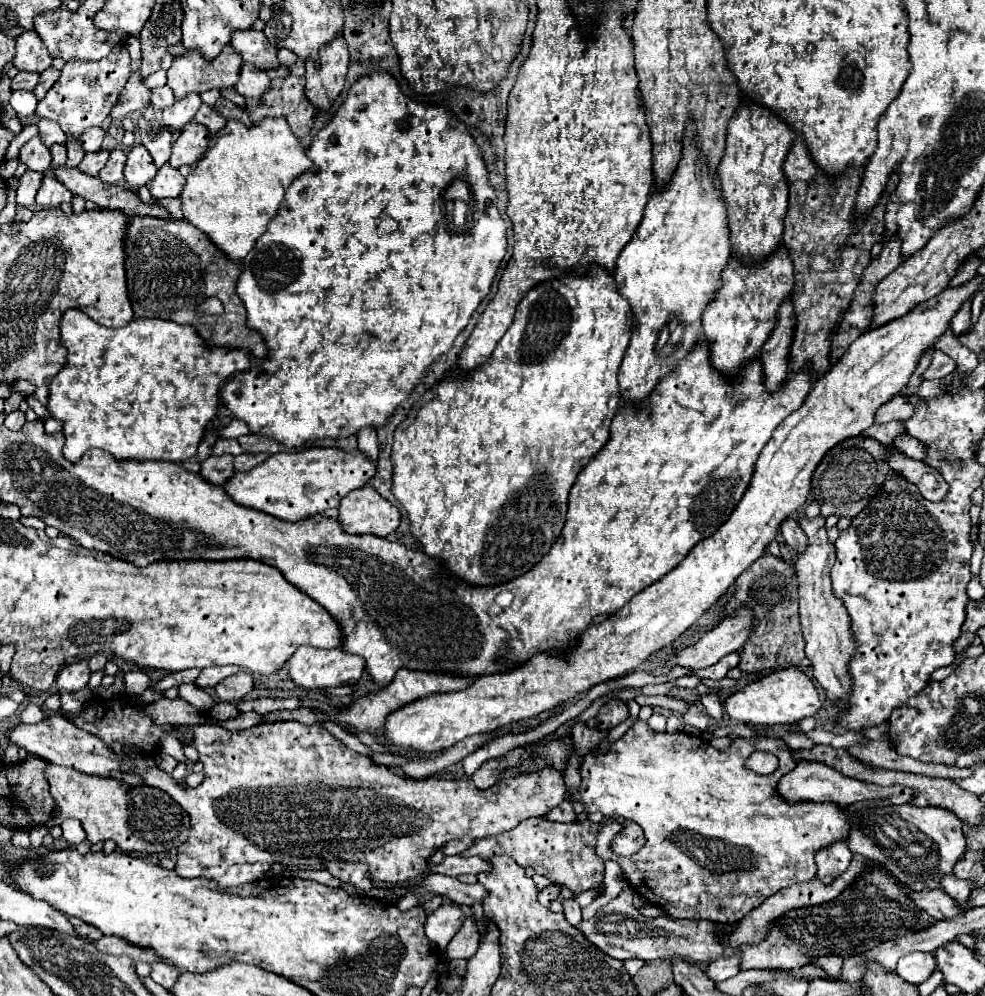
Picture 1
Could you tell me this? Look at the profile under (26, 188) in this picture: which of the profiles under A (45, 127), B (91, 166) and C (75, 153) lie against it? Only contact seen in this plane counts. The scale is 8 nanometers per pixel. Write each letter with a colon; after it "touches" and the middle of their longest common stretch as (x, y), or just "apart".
A: apart
B: apart
C: apart

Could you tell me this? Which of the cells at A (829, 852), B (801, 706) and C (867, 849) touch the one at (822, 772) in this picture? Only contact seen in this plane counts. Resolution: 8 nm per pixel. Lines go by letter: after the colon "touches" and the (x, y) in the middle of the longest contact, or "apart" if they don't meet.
A: apart
B: apart
C: touches (878, 798)

